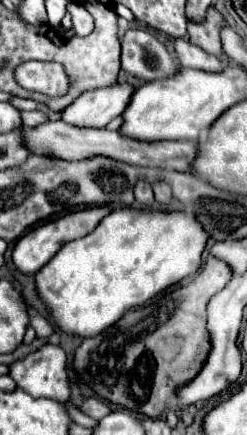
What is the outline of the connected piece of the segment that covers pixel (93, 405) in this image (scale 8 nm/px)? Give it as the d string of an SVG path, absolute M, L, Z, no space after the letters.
M89 397L89 399L81 405L81 411L83 411L85 415L93 417L93 419L101 419L101 417L105 417L105 415L111 413L111 407L109 407L109 403L105 403L105 401L99 399L99 397Z

